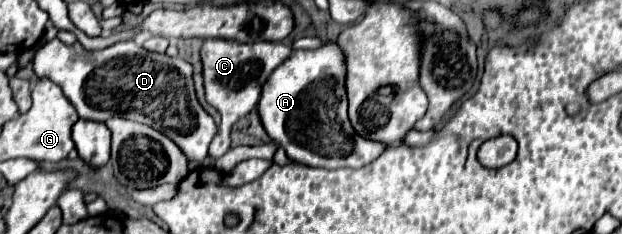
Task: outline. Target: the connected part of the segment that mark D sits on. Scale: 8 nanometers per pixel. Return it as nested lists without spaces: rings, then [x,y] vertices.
[[[55,38],[37,50],[37,54],[33,58],[33,72],[37,74],[37,78],[49,78],[51,82],[59,84],[63,88],[65,96],[69,98],[69,102],[75,106],[79,118],[105,122],[105,120],[117,116],[117,118],[127,118],[127,120],[133,120],[139,124],[147,124],[159,132],[163,132],[165,136],[169,136],[185,152],[185,156],[189,160],[203,162],[203,158],[207,156],[209,144],[217,134],[217,126],[215,126],[213,118],[201,108],[201,104],[195,98],[191,64],[185,62],[183,58],[169,58],[165,54],[147,52],[145,48],[137,46],[133,40],[123,40],[109,48],[103,48],[97,52],[87,52],[79,42],[67,46],[59,38]]]

